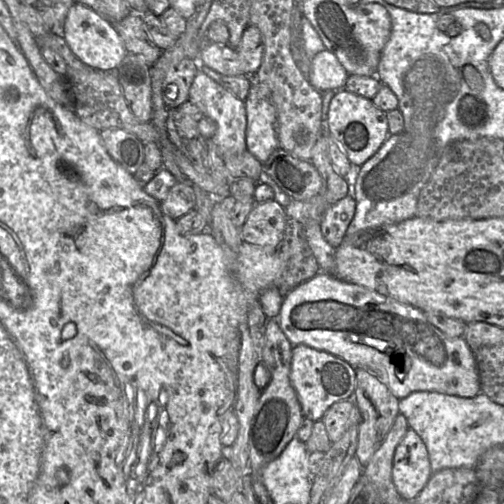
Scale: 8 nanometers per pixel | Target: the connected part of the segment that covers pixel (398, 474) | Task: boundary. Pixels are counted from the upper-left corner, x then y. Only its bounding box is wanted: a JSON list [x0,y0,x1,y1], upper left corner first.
[392,428,432,501]

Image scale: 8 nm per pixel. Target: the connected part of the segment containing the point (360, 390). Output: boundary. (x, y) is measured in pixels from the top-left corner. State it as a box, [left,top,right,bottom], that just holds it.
[353,369,399,467]

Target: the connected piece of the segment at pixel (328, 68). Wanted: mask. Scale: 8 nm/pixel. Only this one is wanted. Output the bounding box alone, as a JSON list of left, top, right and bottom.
[309,50,348,92]

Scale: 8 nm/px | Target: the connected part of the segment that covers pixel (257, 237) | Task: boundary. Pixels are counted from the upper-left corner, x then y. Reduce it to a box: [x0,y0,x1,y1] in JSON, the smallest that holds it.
[241,199,284,248]

